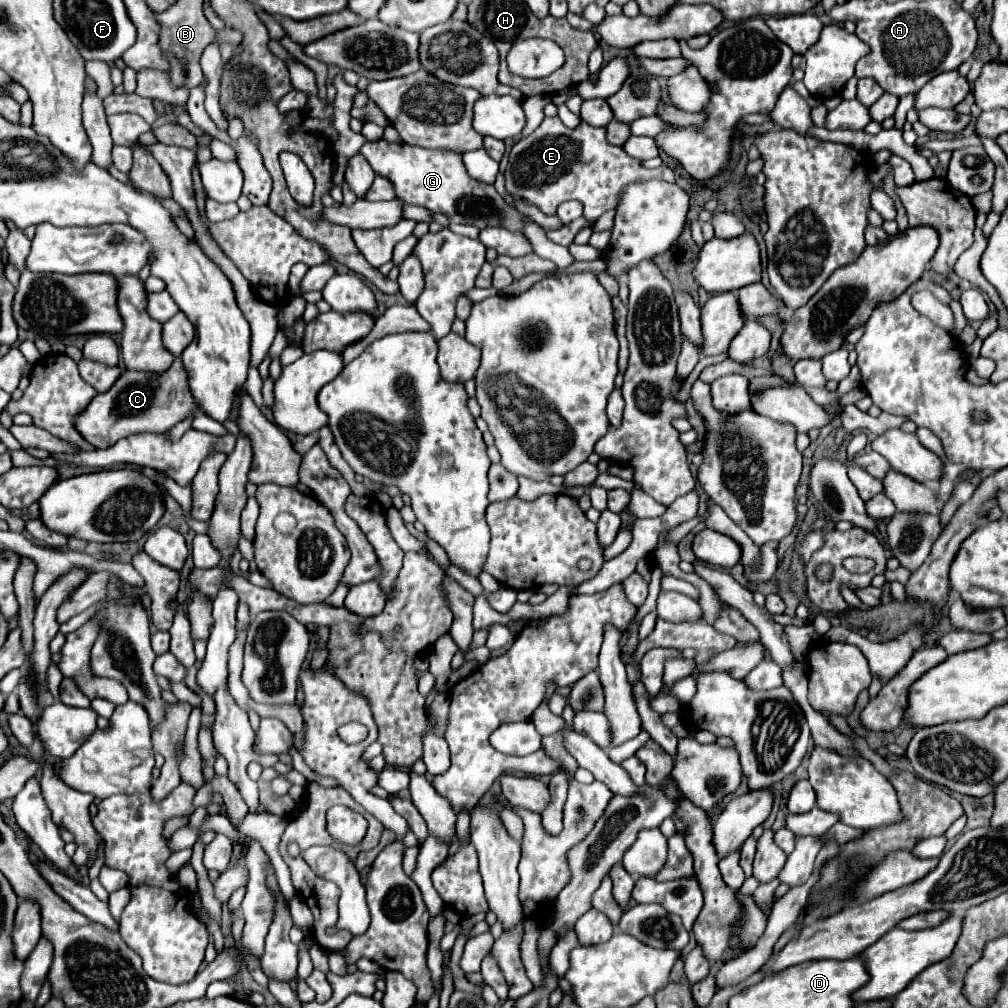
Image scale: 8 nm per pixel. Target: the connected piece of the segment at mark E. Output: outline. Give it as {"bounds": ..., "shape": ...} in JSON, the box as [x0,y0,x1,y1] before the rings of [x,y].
{"bounds":[505,117,675,221],"shape":[[[545,117],[531,135],[513,145],[505,179],[509,193],[537,205],[545,215],[555,215],[563,201],[577,199],[585,207],[585,217],[593,221],[597,221],[601,213],[617,207],[621,191],[629,183],[649,179],[675,183],[675,175],[667,165],[645,169],[639,159],[629,157],[621,147],[607,143],[603,127],[581,121],[577,129],[567,129],[559,117]]]}

